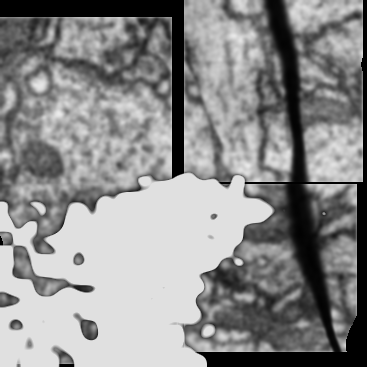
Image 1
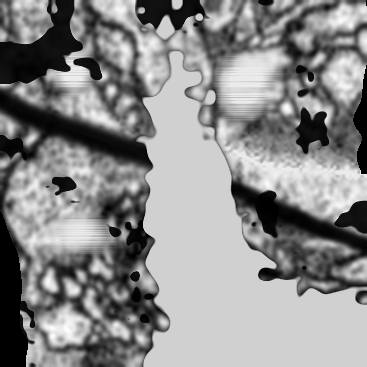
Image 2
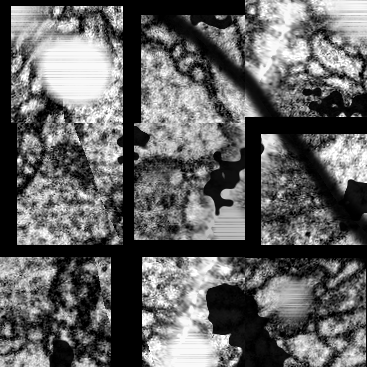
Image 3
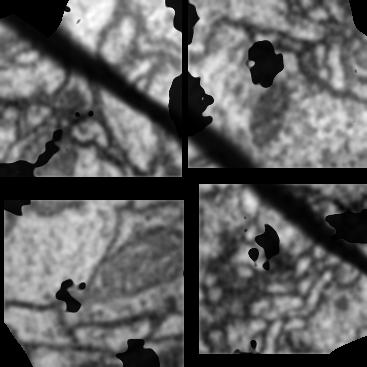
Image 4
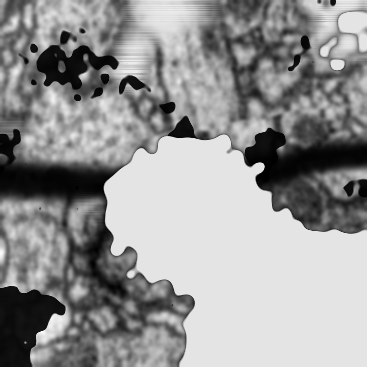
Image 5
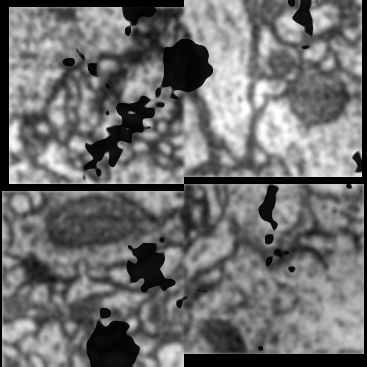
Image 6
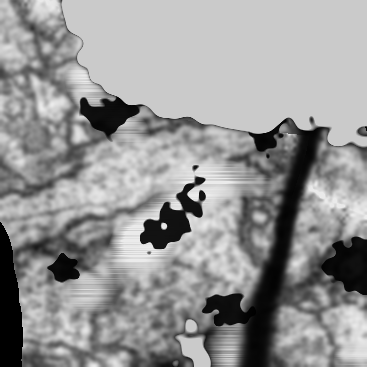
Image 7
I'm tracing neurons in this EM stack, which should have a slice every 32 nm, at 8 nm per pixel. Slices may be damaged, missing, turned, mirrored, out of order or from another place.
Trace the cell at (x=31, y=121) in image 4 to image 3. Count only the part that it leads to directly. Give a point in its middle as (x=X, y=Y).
(x=296, y=51)

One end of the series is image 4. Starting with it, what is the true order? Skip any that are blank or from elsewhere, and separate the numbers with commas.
4, 6, 2, 3, 5, 7, 1

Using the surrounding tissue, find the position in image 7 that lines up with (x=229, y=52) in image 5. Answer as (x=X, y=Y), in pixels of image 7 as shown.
(x=76, y=147)

